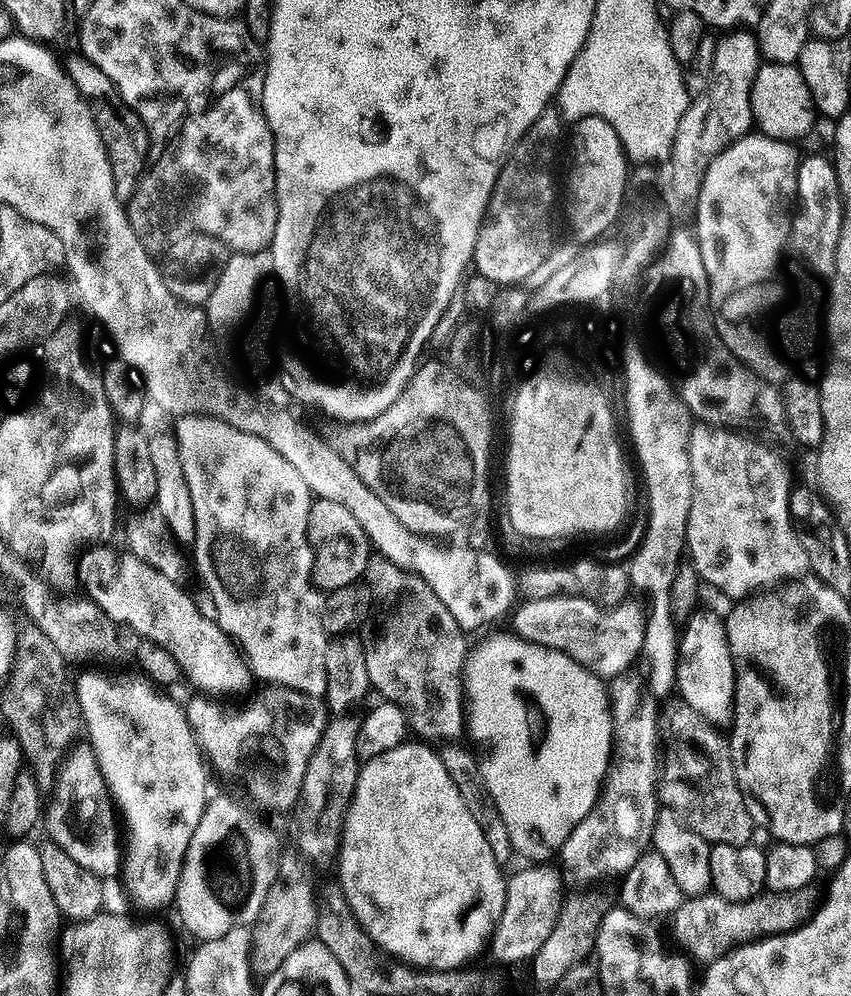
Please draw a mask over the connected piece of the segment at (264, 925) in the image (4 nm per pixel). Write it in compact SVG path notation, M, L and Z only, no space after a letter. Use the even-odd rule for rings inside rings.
M286 876L277 879L272 887L252 932L252 970L264 978L278 970L286 956L293 953L296 947L313 939L316 922L321 914L321 909L316 908L315 886L304 876Z

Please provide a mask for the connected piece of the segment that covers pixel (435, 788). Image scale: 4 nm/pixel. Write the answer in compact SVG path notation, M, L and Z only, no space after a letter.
M405 742L394 746L394 750L386 750L386 754L378 754L378 758L363 761L361 770L356 776L356 785L348 813L344 819L344 829L340 832L340 850L336 867L340 870L340 888L344 891L344 900L348 903L351 919L356 920L370 934L370 938L381 953L393 956L393 961L401 965L409 965L416 970L454 971L471 965L471 960L485 951L492 937L493 928L499 922L504 908L506 872L496 861L490 845L486 843L478 822L466 810L466 802L462 802L462 794L458 794L458 786L446 774L446 766L442 766L439 751L434 747L427 748L427 743Z

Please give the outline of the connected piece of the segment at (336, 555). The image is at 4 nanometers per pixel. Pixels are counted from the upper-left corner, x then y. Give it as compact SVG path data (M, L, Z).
M313 499L307 542L312 548L312 582L328 594L353 587L355 580L367 573L368 561L374 556L366 530L358 526L358 518L342 502Z

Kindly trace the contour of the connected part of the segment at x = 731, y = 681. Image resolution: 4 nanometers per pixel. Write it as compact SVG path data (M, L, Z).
M697 610L683 621L682 633L678 640L675 691L678 693L679 699L685 700L692 709L698 710L698 714L702 714L702 718L706 718L706 722L710 722L714 726L731 725L732 715L736 713L736 667L730 654L724 622L723 615Z

